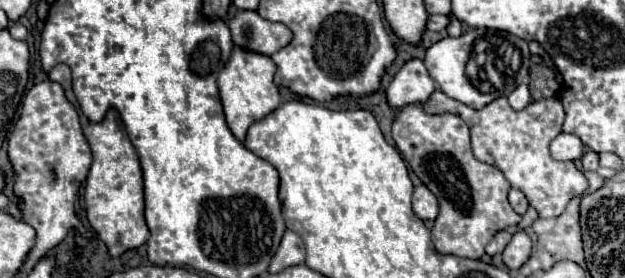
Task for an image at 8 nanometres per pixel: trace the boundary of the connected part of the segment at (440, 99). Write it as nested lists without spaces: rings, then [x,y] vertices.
[[[436,88],[436,92],[430,96],[430,100],[422,108],[428,114],[444,114],[444,112],[450,112],[450,114],[460,116],[466,122],[466,126],[470,128],[474,156],[480,162],[484,162],[484,164],[496,166],[504,174],[504,178],[512,184],[512,188],[518,188],[520,192],[524,192],[524,196],[528,198],[528,204],[532,208],[536,208],[536,212],[538,212],[540,218],[560,216],[564,212],[566,204],[574,196],[584,194],[584,190],[588,188],[588,180],[586,180],[584,172],[578,170],[574,162],[558,162],[548,152],[548,144],[552,142],[552,138],[556,138],[562,132],[562,122],[564,122],[564,108],[562,108],[562,104],[556,98],[546,98],[546,100],[540,100],[540,102],[532,102],[524,110],[518,110],[518,112],[514,108],[510,108],[510,104],[508,104],[506,98],[496,98],[488,106],[484,106],[480,110],[474,110],[474,108],[470,108],[470,106],[458,102],[458,100],[448,98],[440,88]]]

